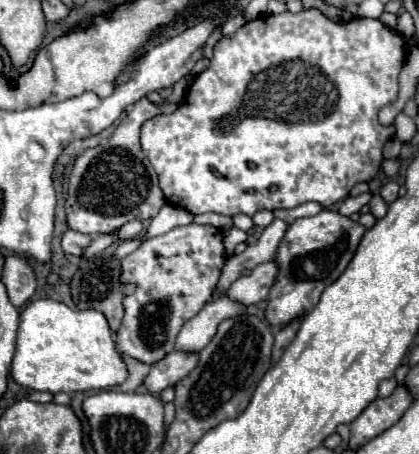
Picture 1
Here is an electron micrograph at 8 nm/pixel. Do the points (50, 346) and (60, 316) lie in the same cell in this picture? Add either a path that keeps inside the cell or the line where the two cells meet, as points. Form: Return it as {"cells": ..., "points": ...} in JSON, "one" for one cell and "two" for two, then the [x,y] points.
{"cells":"one","points":[[58,335]]}

